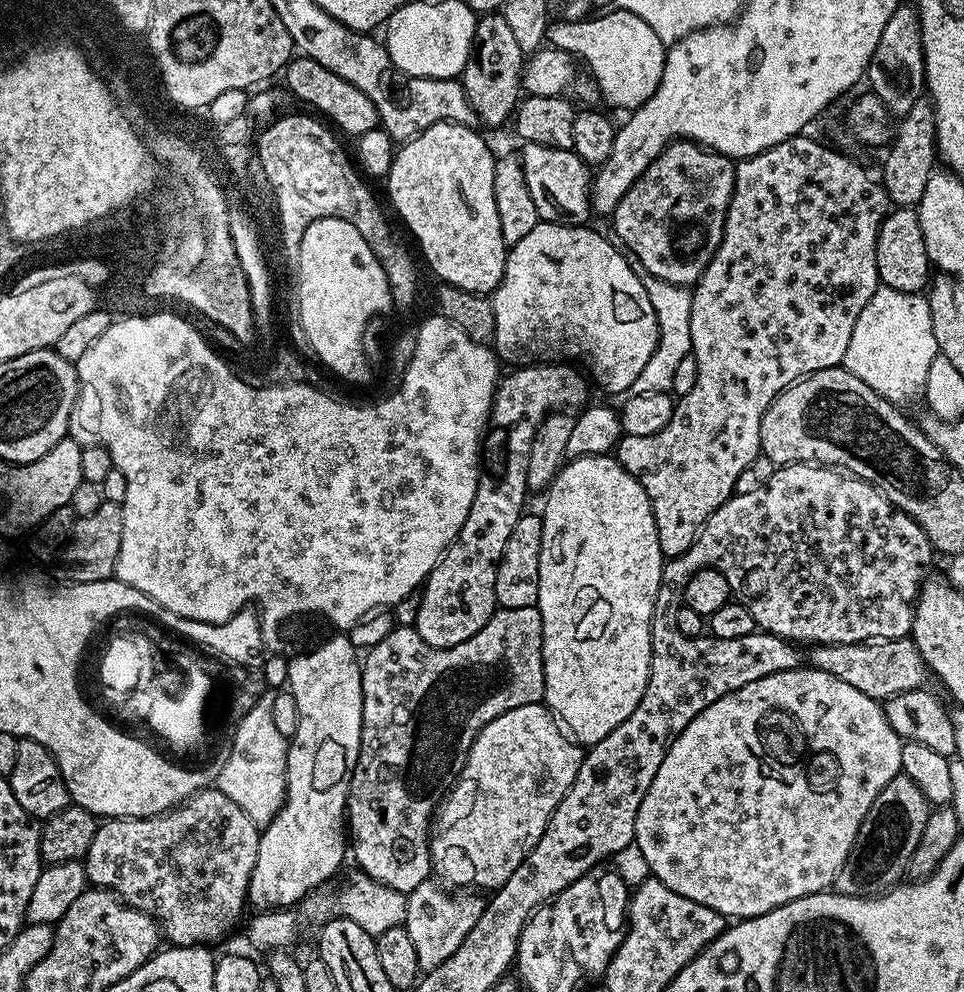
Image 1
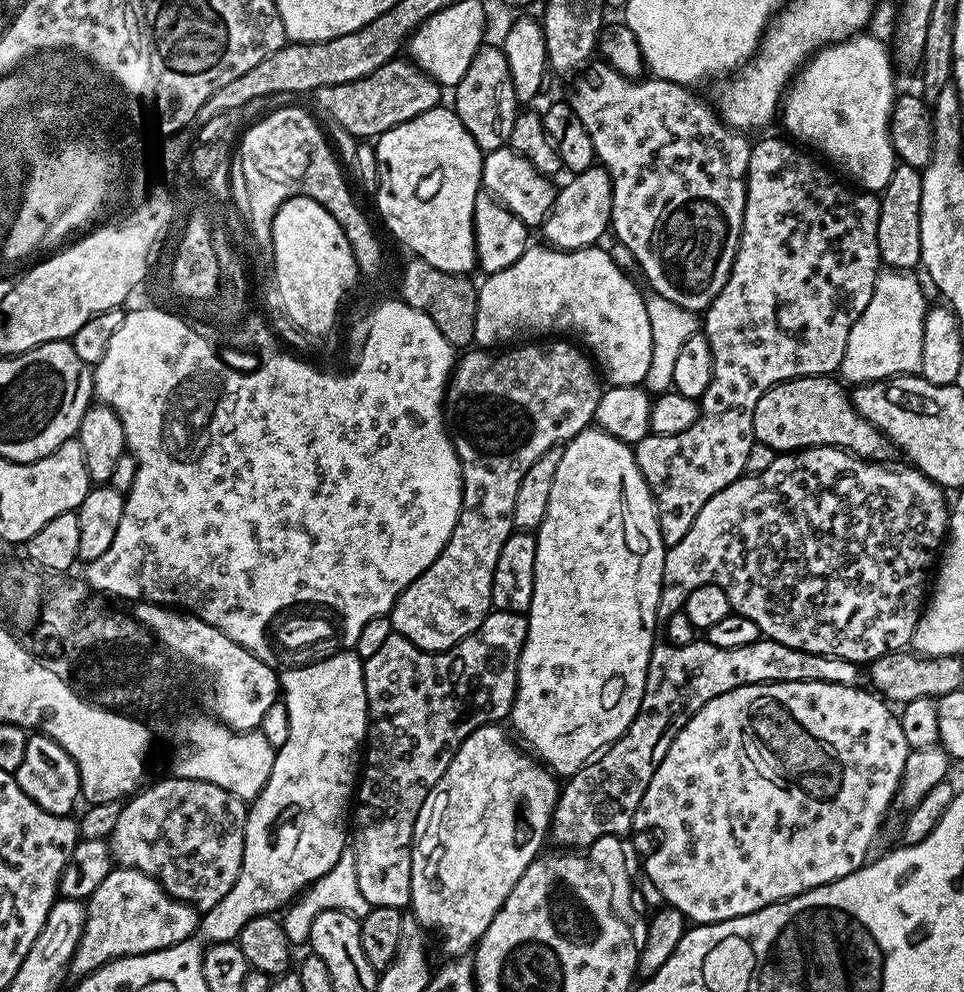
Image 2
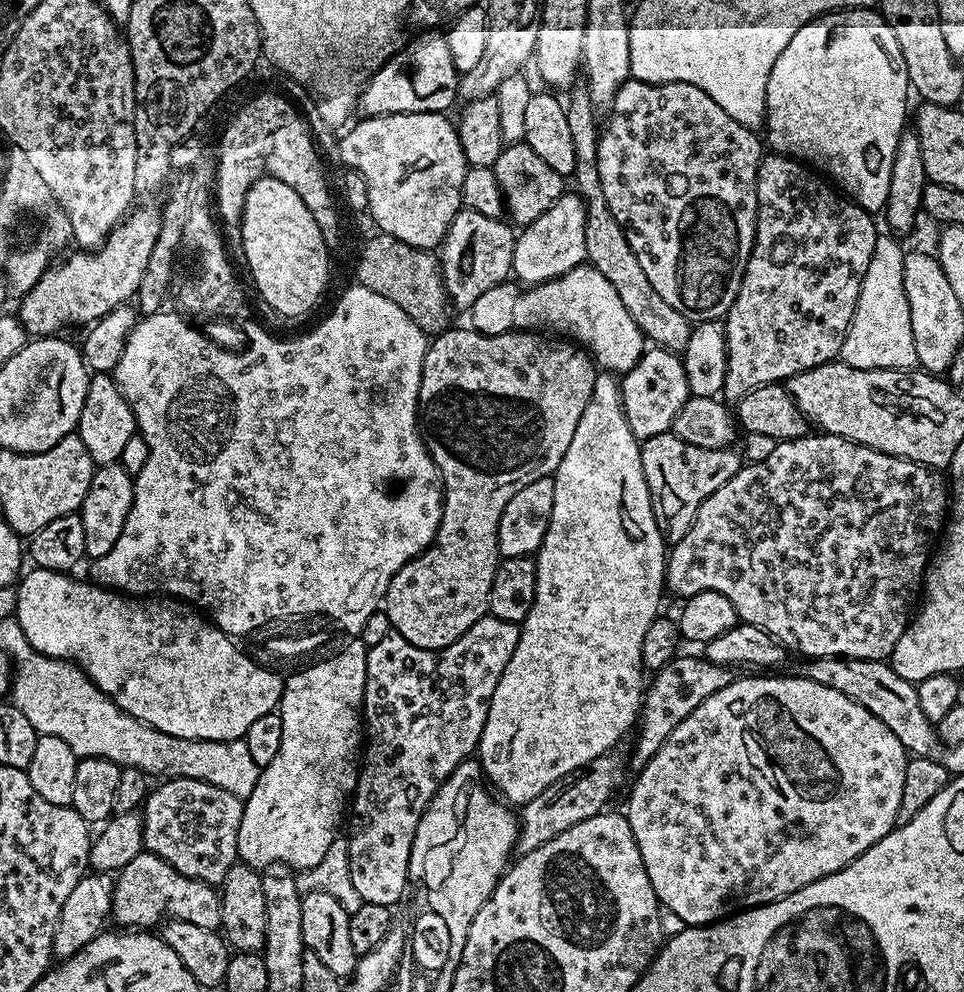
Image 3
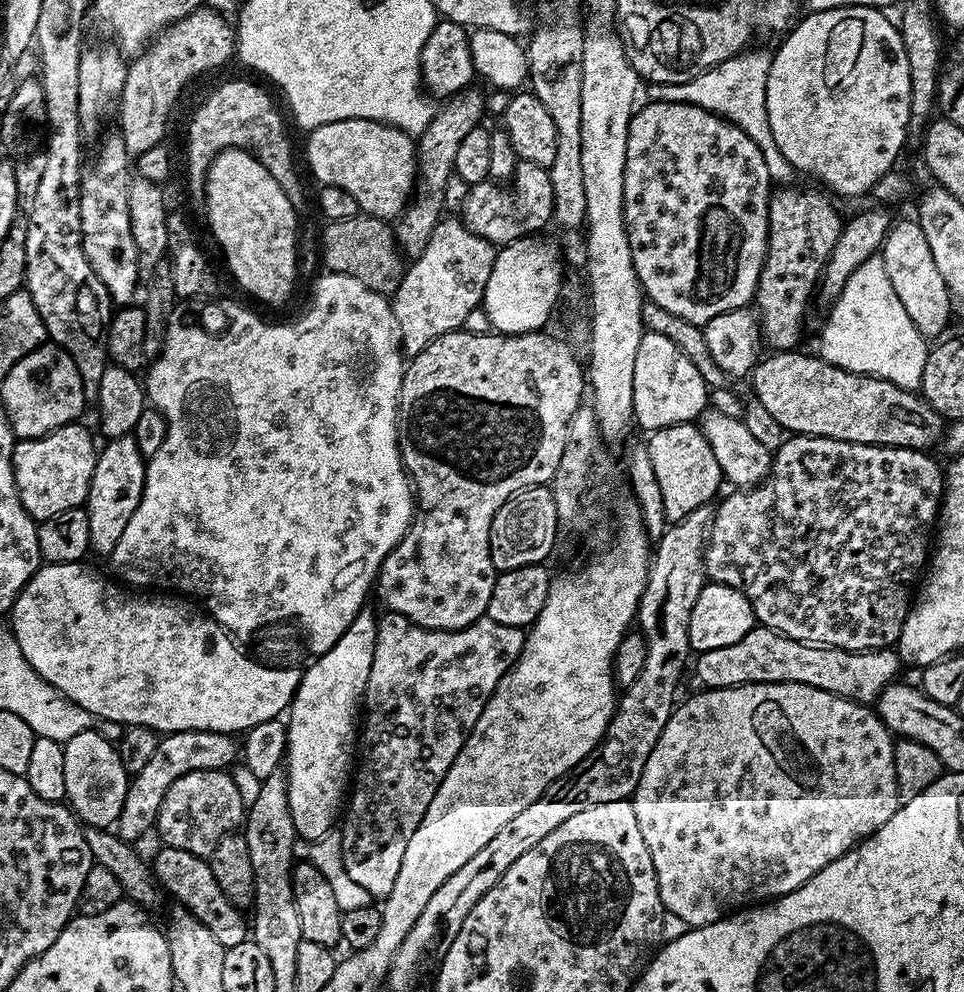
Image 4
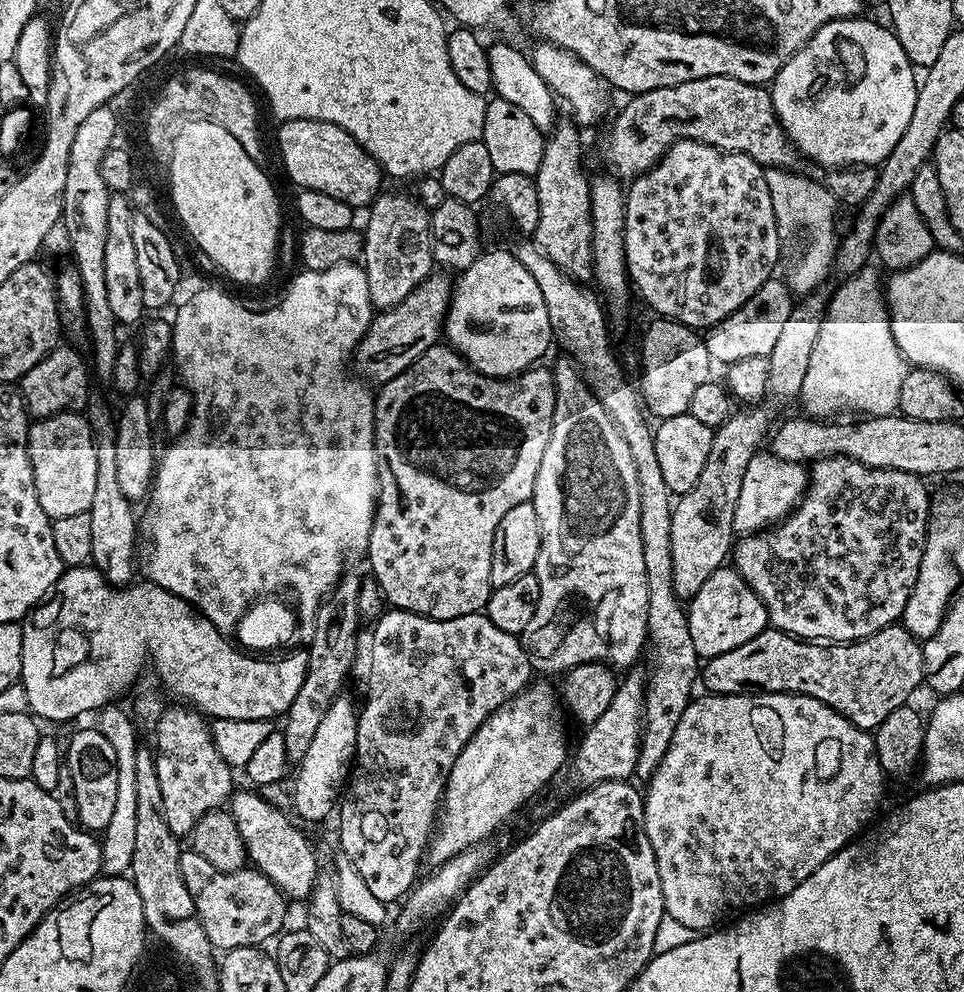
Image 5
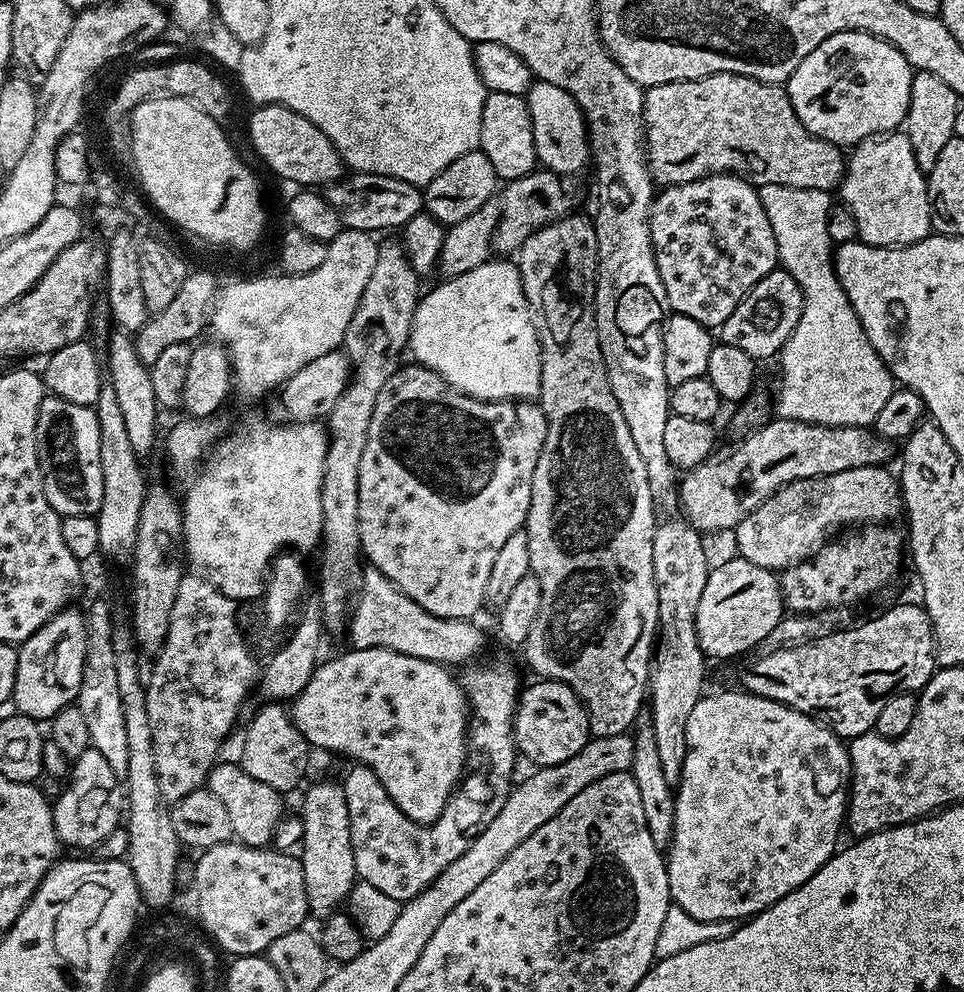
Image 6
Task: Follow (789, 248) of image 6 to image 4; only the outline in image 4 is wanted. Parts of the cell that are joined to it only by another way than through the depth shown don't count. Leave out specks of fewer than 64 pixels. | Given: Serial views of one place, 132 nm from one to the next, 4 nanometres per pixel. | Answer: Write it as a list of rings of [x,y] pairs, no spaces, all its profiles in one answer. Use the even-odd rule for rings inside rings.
[[[745,50],[738,56],[732,56],[726,62],[715,64],[713,68],[705,70],[701,76],[694,77],[685,84],[648,84],[647,99],[673,100],[686,104],[697,104],[707,112],[714,112],[718,116],[736,124],[762,150],[762,158],[766,158],[766,170],[770,178],[777,185],[784,186],[794,176],[794,169],[790,162],[778,150],[778,142],[774,142],[774,134],[770,130],[770,118],[766,110],[766,82],[772,65],[772,52],[752,52]],[[883,255],[866,258],[866,262],[850,274],[842,294],[831,305],[830,311],[832,313],[824,324],[818,349],[826,363],[845,368],[848,372],[889,380],[899,388],[919,389],[930,344],[918,326],[910,322],[910,314],[906,314],[898,294],[894,294]]]

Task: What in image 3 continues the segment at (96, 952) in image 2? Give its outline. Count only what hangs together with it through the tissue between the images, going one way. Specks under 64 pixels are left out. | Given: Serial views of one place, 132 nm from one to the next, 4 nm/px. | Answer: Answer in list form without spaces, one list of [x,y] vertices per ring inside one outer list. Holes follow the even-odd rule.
[[[150,851],[138,853],[120,869],[112,886],[112,915],[124,930],[148,930],[165,918],[194,923],[208,929],[220,928],[220,893],[215,887],[201,880],[178,874],[162,858]]]

